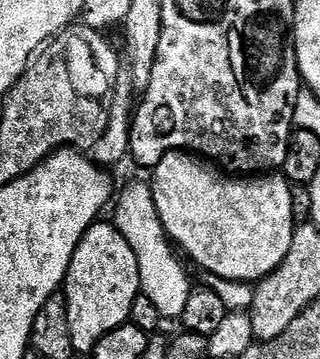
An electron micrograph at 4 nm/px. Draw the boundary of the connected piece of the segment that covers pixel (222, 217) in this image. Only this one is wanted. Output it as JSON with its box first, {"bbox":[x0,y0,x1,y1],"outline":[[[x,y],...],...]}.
{"bbox":[150,151,298,285],"outline":[[[171,151],[170,153],[166,153],[166,157],[162,157],[162,161],[158,161],[158,165],[151,172],[151,175],[150,186],[154,193],[154,205],[158,209],[158,217],[162,217],[164,232],[167,233],[169,240],[171,240],[185,256],[188,254],[202,270],[209,271],[210,274],[217,275],[220,279],[229,279],[228,283],[232,285],[235,283],[255,285],[260,280],[266,278],[266,276],[272,275],[274,271],[282,265],[283,259],[290,251],[291,239],[294,237],[298,226],[296,218],[294,217],[294,209],[292,208],[293,184],[289,183],[283,174],[265,173],[259,177],[233,177],[231,174],[221,170],[219,166],[213,165],[211,162],[205,161],[195,154],[187,151]]]}

